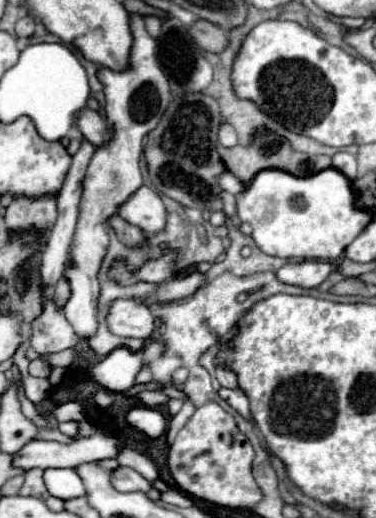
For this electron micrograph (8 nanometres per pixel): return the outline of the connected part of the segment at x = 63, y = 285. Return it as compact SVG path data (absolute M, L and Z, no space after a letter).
M60 277L60 281L56 283L56 289L54 289L54 303L58 309L62 309L66 305L66 301L70 299L70 283L66 277Z

